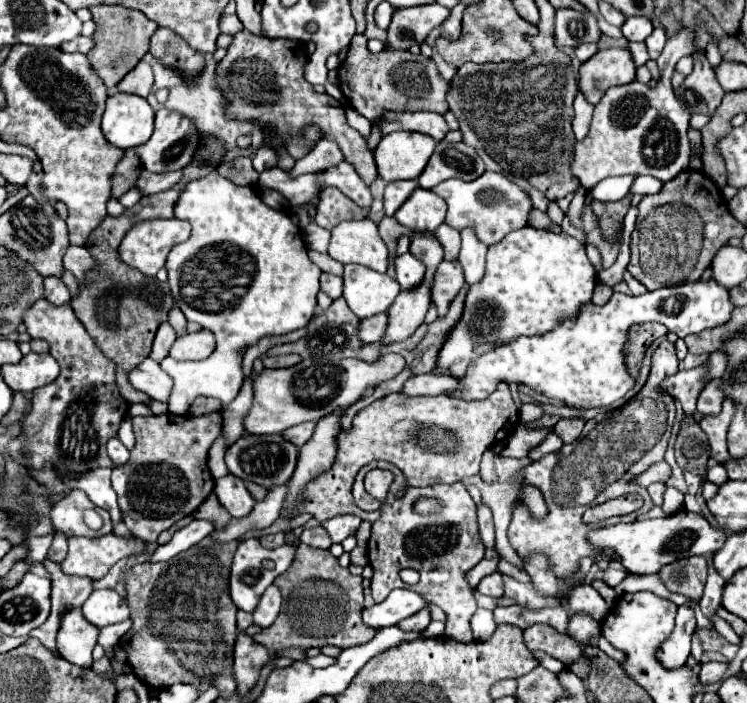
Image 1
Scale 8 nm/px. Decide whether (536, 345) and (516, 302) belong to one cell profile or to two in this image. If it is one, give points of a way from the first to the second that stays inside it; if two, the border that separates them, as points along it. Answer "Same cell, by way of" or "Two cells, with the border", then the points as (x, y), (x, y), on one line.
Two cells, with the border (495, 349), (498, 345), (503, 345), (505, 342), (512, 341), (512, 339), (522, 335), (532, 336), (552, 331), (563, 318), (567, 318)

